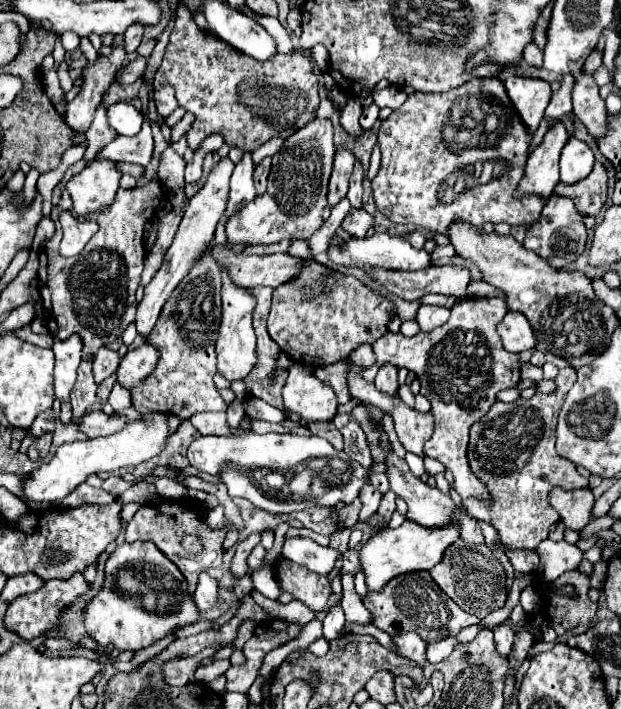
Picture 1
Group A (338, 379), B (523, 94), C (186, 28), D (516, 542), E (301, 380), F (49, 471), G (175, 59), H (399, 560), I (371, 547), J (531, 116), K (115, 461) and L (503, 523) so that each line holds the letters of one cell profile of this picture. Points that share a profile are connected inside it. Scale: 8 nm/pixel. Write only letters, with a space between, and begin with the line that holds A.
A
B J
C G
D L
E
F K
H I

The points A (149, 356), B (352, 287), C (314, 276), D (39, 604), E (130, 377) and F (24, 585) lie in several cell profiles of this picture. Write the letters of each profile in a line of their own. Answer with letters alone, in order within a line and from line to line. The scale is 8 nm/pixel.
A E
B C
D
F

